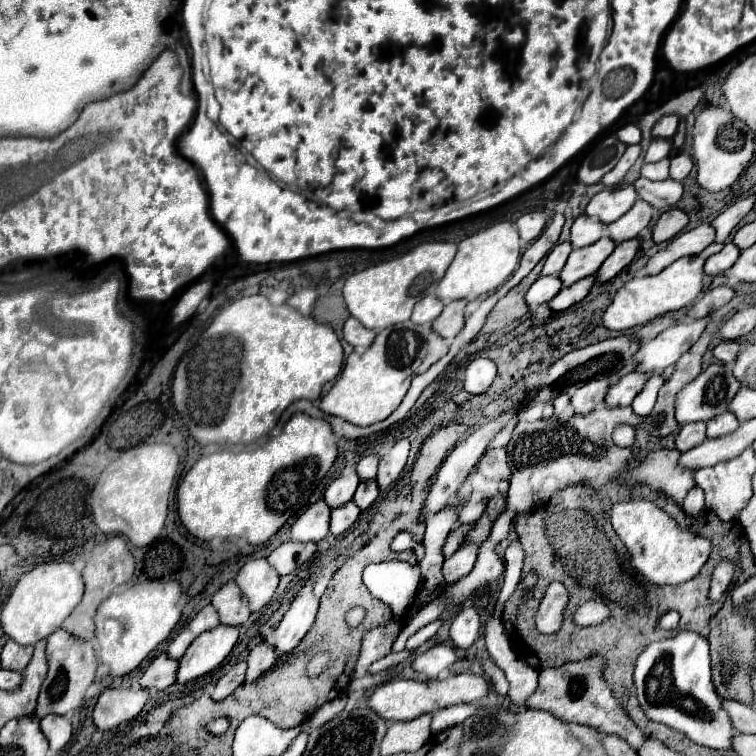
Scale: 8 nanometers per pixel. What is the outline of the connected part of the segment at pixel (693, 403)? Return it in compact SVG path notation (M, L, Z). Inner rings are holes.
M708 366L676 394L678 424L706 422L712 416L726 412L740 386L742 384L734 378L730 366Z

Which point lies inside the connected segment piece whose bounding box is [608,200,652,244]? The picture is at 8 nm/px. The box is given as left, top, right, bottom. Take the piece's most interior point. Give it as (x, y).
(630, 225)

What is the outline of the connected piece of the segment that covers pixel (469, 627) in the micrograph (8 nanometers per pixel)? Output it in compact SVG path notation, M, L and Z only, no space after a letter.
M462 608L450 626L450 638L458 648L470 648L480 632L480 614L476 608Z

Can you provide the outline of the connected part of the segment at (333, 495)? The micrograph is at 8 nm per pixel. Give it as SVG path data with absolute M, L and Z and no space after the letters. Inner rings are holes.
M350 474L350 476L340 476L336 478L328 490L324 492L324 500L330 508L338 508L338 506L344 506L346 502L352 500L354 492L356 492L356 486L358 486L358 476L356 474Z

